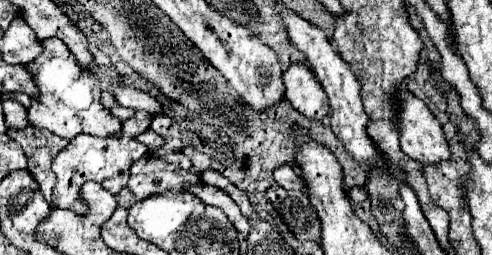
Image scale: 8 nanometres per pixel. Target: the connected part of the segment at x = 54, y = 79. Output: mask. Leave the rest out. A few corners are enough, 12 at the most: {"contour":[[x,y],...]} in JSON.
{"contour":[[64,42],[26,68],[30,126],[66,140],[120,134],[102,88]]}

